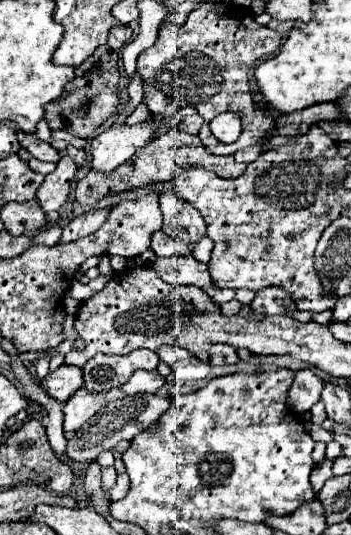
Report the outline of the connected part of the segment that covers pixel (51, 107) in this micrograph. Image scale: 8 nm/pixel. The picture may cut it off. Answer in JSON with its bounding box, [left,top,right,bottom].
[45,26,133,138]

